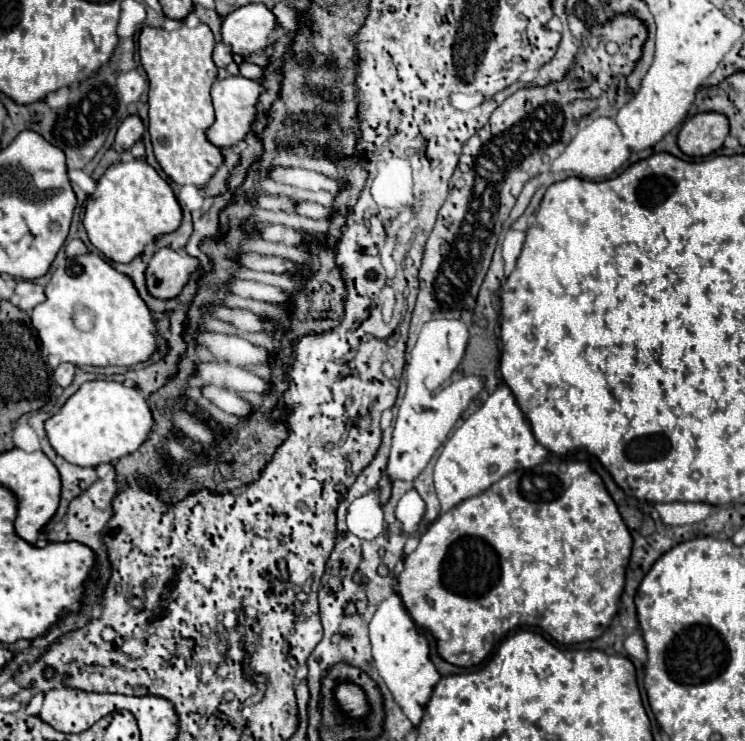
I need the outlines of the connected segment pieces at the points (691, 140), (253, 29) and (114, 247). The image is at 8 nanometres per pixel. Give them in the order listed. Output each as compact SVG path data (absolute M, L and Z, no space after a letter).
M718 112L690 116L678 134L678 146L688 156L706 156L718 150L728 134L728 118Z
M246 4L224 18L222 40L232 46L234 54L250 56L268 48L268 38L276 28L276 16L264 4Z
M144 160L112 164L98 180L96 192L88 198L84 228L90 242L112 262L130 262L142 254L150 240L174 232L180 226L182 208L170 184Z

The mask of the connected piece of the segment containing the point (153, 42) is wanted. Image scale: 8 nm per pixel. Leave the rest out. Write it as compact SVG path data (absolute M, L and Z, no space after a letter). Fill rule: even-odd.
M182 24L174 32L144 26L138 46L142 66L150 82L148 130L156 160L160 162L162 170L180 186L192 184L196 188L204 188L224 162L222 150L206 138L206 130L216 120L210 98L210 88L218 76L218 68L212 62L212 30L206 24L196 28Z

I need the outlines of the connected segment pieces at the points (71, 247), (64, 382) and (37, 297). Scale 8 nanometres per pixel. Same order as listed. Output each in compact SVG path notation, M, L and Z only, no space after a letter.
M70 240L68 244L66 244L66 256L68 258L74 258L74 256L80 256L80 254L86 254L88 252L88 248L86 248L86 244L82 242L82 240Z
M60 364L56 370L54 370L54 380L56 380L56 384L60 384L60 386L70 386L72 384L72 380L74 380L74 370L76 370L76 366L72 366L72 364Z
M18 280L18 284L16 284L16 296L20 298L18 306L24 312L34 310L38 304L42 304L46 300L44 286L40 286L36 282L30 282L30 280Z

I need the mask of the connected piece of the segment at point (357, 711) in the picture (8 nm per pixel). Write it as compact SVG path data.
M350 682L336 686L336 700L340 704L340 710L350 714L352 718L362 718L370 710L362 688L358 688L356 684L350 684Z

